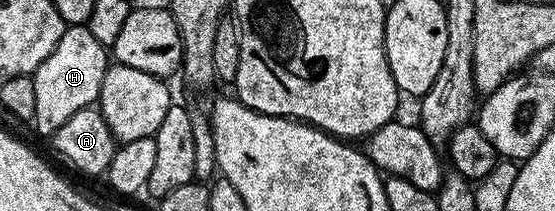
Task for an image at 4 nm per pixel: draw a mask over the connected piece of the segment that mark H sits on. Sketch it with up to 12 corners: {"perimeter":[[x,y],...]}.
{"perimeter":[[64,27],[31,76],[47,138],[99,99],[108,45]]}

